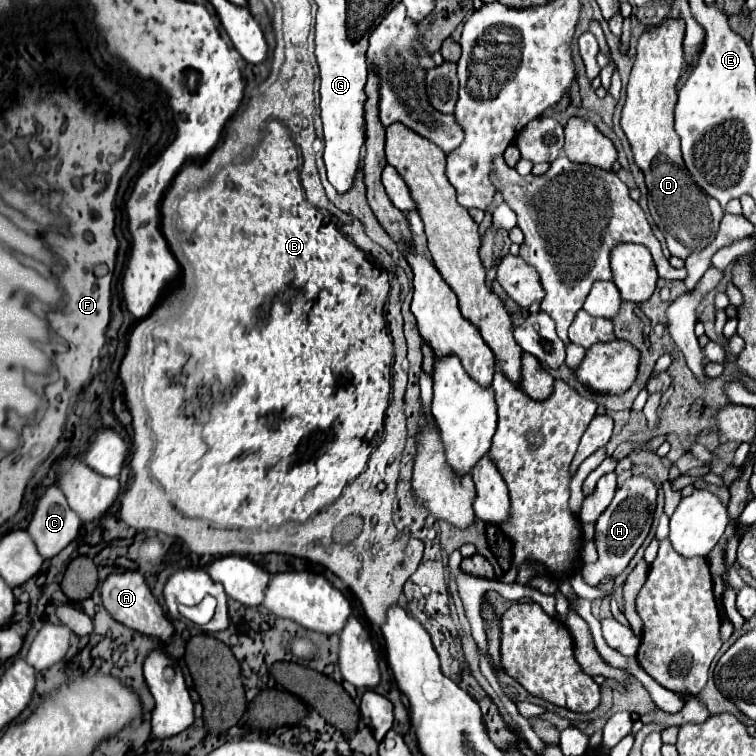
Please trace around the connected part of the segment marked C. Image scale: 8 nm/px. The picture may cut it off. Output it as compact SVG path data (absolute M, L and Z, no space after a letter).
M46 487L28 523L28 533L32 535L40 555L44 559L58 555L78 535L78 529L80 517L68 507L60 487Z

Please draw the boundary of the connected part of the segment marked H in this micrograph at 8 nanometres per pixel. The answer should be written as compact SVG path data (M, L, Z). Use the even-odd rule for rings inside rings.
M634 475L630 477L622 487L616 489L616 495L608 509L598 517L596 521L596 549L598 549L598 561L594 565L586 565L582 569L582 577L588 585L600 583L604 577L620 575L630 559L636 555L640 545L644 543L650 525L652 525L652 515L656 509L656 487L646 475Z

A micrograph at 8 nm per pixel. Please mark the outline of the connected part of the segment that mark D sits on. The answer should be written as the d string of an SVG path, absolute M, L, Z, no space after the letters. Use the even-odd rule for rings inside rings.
M666 17L662 23L648 27L638 43L636 43L636 59L634 59L634 67L630 73L630 81L628 81L628 99L624 103L622 109L622 119L620 125L632 145L634 151L634 161L636 165L644 171L646 175L646 185L648 185L648 209L650 215L654 219L654 223L658 225L658 229L662 231L662 235L666 237L668 249L672 255L686 259L690 253L702 251L714 237L720 225L720 219L724 215L724 211L720 209L720 203L710 203L708 195L696 185L696 181L692 179L692 175L688 175L688 169L684 167L682 155L680 155L680 139L674 131L674 105L676 105L676 83L680 79L680 73L684 69L684 19L682 17Z

